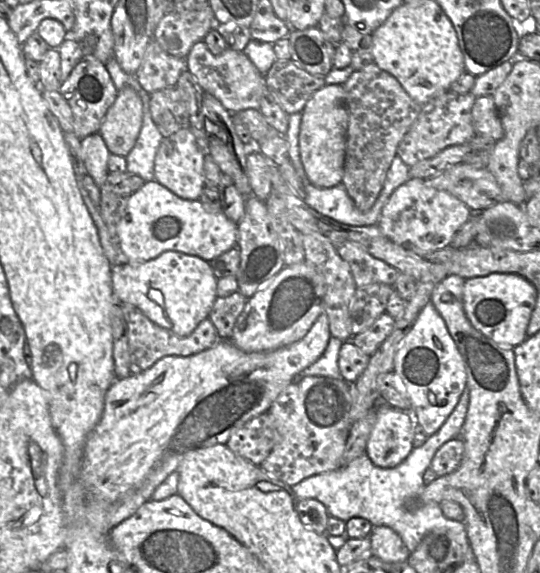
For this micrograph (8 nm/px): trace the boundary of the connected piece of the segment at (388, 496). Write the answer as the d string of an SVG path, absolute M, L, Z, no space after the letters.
M465 387L458 404L447 418L441 428L429 436L421 447L413 448L407 458L393 468L381 468L372 463L366 453L353 459L339 470L328 471L305 478L293 485L292 491L297 499L316 499L327 509L330 516L347 522L354 517L362 517L371 522L373 526L387 526L393 529L402 539L408 550L413 552L421 540L433 530L447 529L443 522L428 523L429 509L435 502L422 503L420 496L424 490L423 475L427 468L431 467L432 459L437 450L446 442L460 436L469 405L469 389Z

